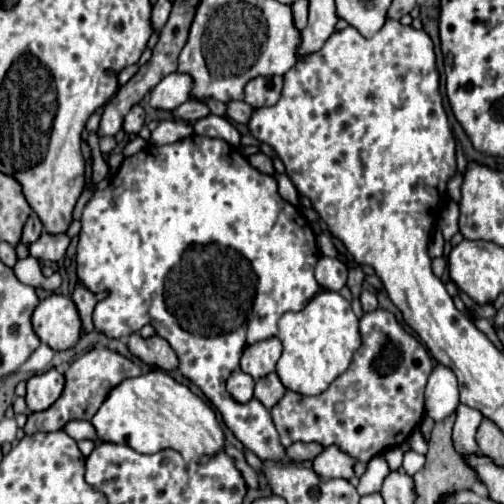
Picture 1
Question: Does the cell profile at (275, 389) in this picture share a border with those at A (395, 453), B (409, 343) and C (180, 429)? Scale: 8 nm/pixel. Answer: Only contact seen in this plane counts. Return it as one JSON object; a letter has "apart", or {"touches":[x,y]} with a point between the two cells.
{"A":"apart","B":{"touches":[278,400]},"C":"apart"}

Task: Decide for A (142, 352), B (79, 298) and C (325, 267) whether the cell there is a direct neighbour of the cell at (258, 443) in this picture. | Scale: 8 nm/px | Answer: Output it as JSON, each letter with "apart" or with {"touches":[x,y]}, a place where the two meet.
{"A":{"touches":[172,348]},"B":{"touches":[94,304]},"C":{"touches":[314,274]}}

